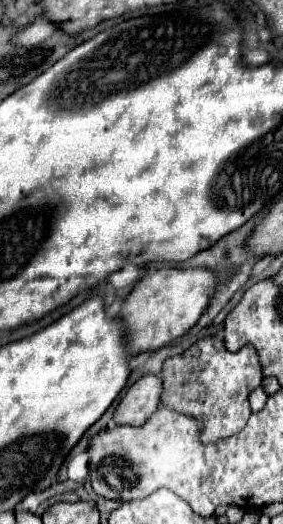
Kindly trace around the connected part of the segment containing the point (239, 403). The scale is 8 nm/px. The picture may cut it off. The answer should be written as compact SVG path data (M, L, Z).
M204 337L182 355L174 355L164 361L160 403L166 409L196 419L200 423L202 443L216 443L238 433L246 425L252 413L248 395L260 383L262 369L252 345L244 345L240 351L230 353L220 339Z

